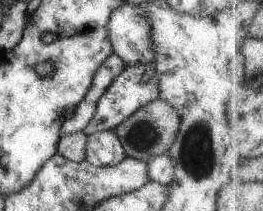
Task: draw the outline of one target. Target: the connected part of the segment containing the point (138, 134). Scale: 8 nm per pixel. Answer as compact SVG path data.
M158 97L147 102L135 110L126 120L123 120L115 128L115 133L128 157L148 161L154 156L169 152L171 144L175 141L180 122L181 118L176 107Z

